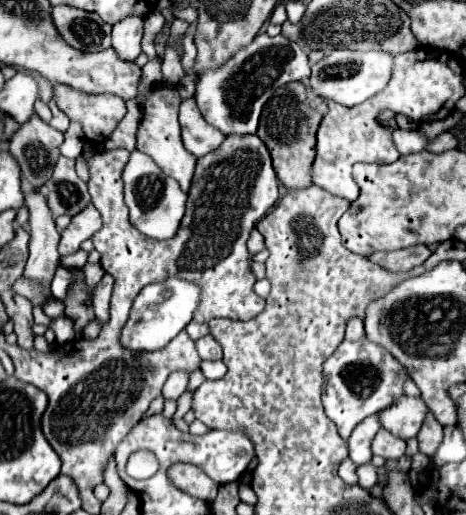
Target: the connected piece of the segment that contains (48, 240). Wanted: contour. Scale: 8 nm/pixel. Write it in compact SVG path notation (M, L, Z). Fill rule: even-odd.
M40 189L26 193L26 207L30 211L30 221L28 221L30 257L28 257L24 275L44 283L44 297L42 297L42 301L44 301L50 295L50 281L52 281L54 269L58 265L60 233L54 225L54 217L48 207L48 199L42 195Z

